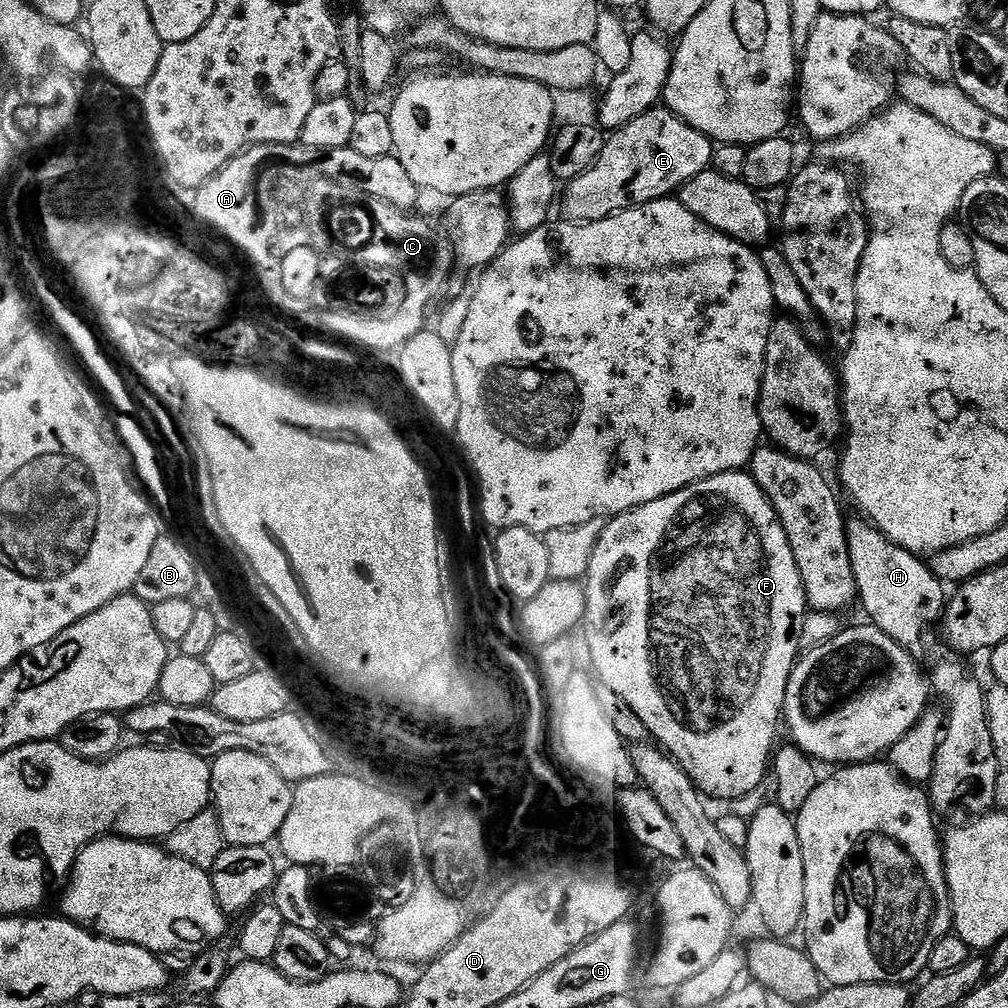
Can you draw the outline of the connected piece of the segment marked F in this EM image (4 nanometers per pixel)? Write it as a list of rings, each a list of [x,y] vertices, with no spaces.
[[[744,470],[723,472],[611,517],[605,523],[604,533],[600,535],[598,546],[594,546],[594,554],[588,563],[584,597],[586,610],[582,633],[588,639],[588,652],[597,672],[595,675],[598,678],[600,675],[603,687],[614,690],[614,694],[618,694],[622,702],[638,714],[649,737],[679,764],[705,797],[740,800],[750,795],[763,782],[764,775],[767,777],[770,772],[770,761],[777,743],[776,727],[781,727],[784,715],[786,686],[796,661],[802,655],[802,626],[810,611],[806,590],[802,586],[802,574],[798,574],[798,562],[794,562],[794,550],[790,550],[786,530],[782,530],[782,522],[758,482],[754,482],[752,475]]]

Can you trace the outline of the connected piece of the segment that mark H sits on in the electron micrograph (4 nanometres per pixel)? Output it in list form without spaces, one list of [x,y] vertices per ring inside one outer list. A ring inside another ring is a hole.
[[[859,519],[847,521],[850,566],[854,570],[854,578],[856,579],[859,607],[864,607],[864,612],[868,615],[865,617],[875,624],[878,630],[882,630],[890,638],[894,638],[894,642],[901,644],[907,652],[921,654],[920,652],[926,651],[932,644],[931,638],[924,636],[928,632],[928,627],[935,620],[937,623],[944,615],[946,607],[945,585],[933,574],[931,567],[925,561],[924,564],[920,561],[923,559],[917,553],[908,552],[902,546],[893,544],[867,519]]]

